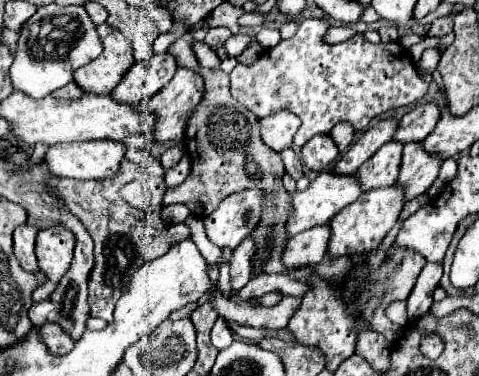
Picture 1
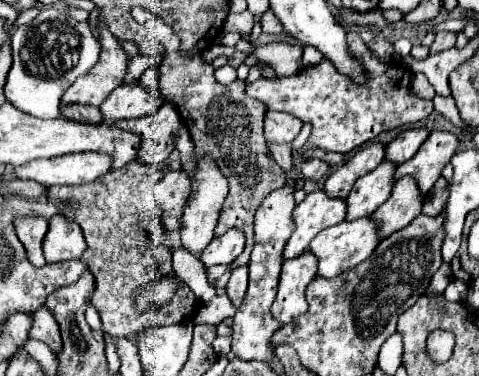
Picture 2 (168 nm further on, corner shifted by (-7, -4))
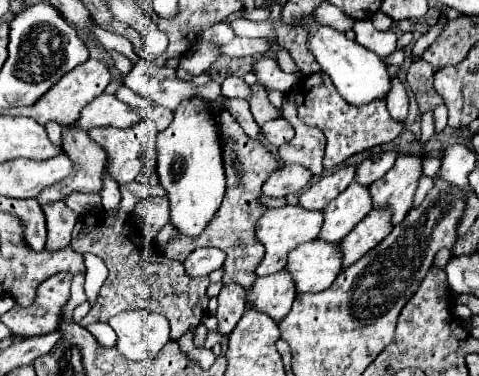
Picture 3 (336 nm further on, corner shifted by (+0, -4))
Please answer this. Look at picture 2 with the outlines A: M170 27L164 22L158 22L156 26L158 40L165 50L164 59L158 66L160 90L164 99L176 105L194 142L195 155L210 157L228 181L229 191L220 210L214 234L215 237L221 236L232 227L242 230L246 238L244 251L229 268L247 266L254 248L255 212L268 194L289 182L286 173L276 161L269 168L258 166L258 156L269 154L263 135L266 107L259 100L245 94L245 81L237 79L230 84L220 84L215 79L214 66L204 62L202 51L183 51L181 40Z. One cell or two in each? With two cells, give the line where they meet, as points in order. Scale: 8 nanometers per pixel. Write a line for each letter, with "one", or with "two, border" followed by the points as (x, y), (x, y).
A: one

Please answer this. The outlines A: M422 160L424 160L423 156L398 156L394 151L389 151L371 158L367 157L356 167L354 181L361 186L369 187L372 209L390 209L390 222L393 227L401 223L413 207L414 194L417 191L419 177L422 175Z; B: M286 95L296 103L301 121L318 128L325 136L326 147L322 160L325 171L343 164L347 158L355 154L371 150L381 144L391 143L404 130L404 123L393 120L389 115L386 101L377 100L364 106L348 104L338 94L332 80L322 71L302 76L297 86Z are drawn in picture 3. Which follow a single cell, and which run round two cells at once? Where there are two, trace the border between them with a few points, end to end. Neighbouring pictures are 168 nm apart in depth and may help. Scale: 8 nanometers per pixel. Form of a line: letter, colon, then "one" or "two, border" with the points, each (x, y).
A: two, border (398, 156), (384, 175), (379, 177), (369, 187)
B: one

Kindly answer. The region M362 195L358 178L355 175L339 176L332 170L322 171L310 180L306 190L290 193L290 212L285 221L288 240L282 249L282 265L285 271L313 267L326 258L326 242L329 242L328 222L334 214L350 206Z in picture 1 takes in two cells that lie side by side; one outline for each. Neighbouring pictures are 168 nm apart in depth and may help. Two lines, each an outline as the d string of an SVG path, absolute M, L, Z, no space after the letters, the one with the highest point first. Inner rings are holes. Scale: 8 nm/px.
M332 170L320 172L314 180L310 180L306 190L290 193L290 212L285 221L287 237L296 236L315 226L328 224L334 214L350 206L361 195L361 187L358 185L358 178L355 175L339 176Z
M328 224L304 230L296 236L288 237L282 249L282 265L285 271L313 267L326 258L326 242L329 242Z

